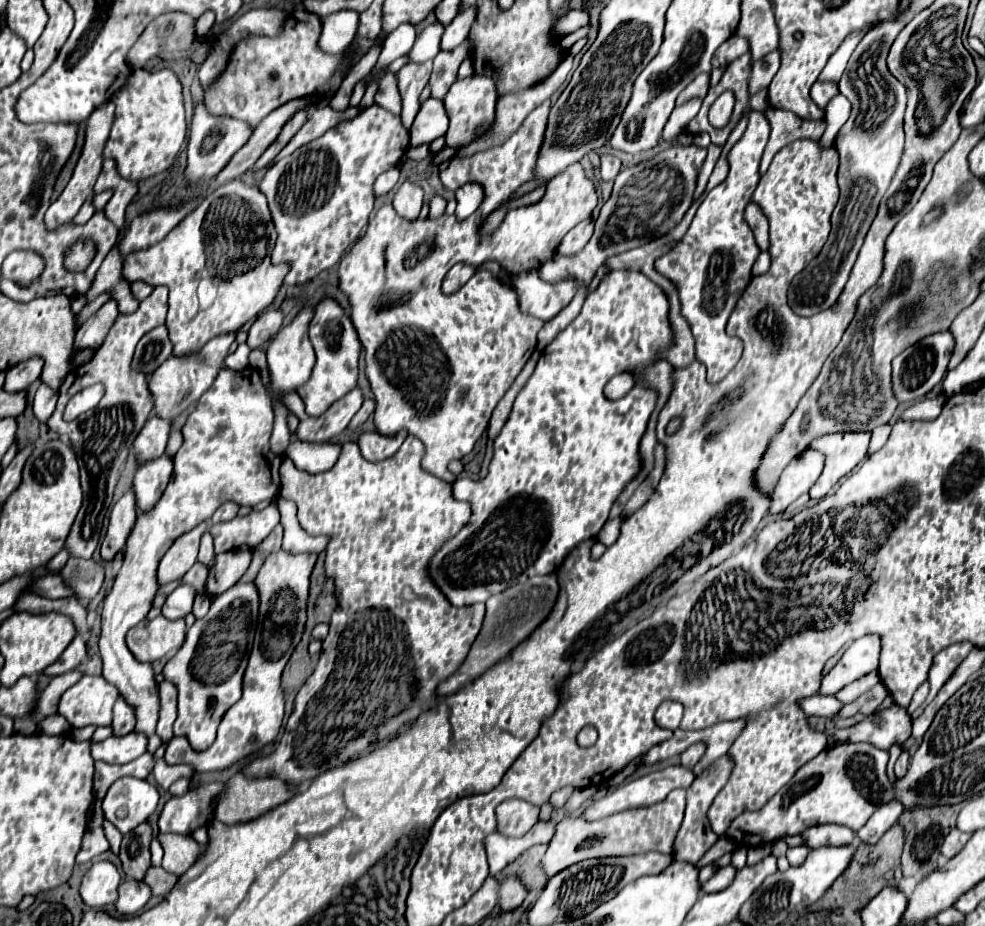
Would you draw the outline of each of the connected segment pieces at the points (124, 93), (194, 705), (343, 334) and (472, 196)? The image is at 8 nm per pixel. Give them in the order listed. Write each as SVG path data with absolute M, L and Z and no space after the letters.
M134 69L132 77L118 89L112 97L116 104L116 117L110 131L110 137L106 141L104 159L114 159L118 165L118 171L128 181L144 181L148 177L154 177L162 171L166 171L176 155L180 153L180 147L186 139L186 113L184 113L184 99L182 99L182 83L176 77L172 69L160 69L160 71L146 71L146 69Z
M254 581L232 585L212 601L210 611L204 617L196 619L186 633L184 645L164 667L166 681L178 691L174 735L184 735L196 751L204 751L214 743L222 715L242 695L242 675L258 625L258 607L260 595Z
M322 297L316 303L314 317L310 321L310 341L316 351L316 365L310 381L298 389L298 395L302 397L306 415L320 417L334 401L338 401L342 395L346 395L350 389L356 387L360 341L350 317L332 297Z
M466 183L464 187L460 187L456 191L456 201L458 201L458 207L455 210L456 217L460 221L470 217L482 203L482 195L484 195L484 191L478 183Z

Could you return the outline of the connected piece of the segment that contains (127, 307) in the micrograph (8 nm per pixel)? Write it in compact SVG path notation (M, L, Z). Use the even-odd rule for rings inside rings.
M112 249L106 255L90 289L86 291L86 299L90 303L104 293L108 293L112 299L118 301L120 313L134 313L138 309L138 301L130 293L130 283L126 279L122 279L122 257L120 257L118 249Z

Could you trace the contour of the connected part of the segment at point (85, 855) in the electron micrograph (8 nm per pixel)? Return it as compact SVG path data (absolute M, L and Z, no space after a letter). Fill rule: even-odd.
M98 827L98 829L88 829L88 831L84 833L84 837L82 837L82 847L80 847L78 855L76 855L76 863L78 863L78 865L80 865L80 863L86 863L86 861L90 861L92 857L104 853L106 849L108 849L108 841L106 841L106 837L104 837L104 831L102 831L100 827Z

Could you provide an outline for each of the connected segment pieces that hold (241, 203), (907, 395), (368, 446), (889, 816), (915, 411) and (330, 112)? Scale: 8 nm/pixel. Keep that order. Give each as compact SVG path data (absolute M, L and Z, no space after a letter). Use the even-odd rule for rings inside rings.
M234 179L206 195L158 245L130 253L124 259L124 277L128 281L162 283L170 289L166 327L174 355L192 355L212 337L238 331L276 299L290 267L288 263L272 265L270 251L274 241L276 231L266 197L258 187ZM204 277L212 279L216 287L216 297L210 305L202 305L198 299L198 283Z
M946 329L946 331L932 333L924 339L920 339L918 343L914 343L906 351L902 351L898 357L894 357L892 391L894 391L894 397L898 399L898 403L910 403L910 401L918 401L918 399L926 397L926 393L944 379L952 351L954 351L954 335L950 333L950 329Z
M402 431L402 435L394 435L394 437L384 437L380 433L362 433L358 439L358 445L362 449L362 455L368 461L382 461L398 451L398 447L406 439L406 435L408 433L404 433L404 431Z
M888 803L886 807L880 807L874 811L874 815L868 819L868 823L858 831L858 837L864 843L876 843L904 813L904 808L900 803Z
M946 397L925 398L918 403L914 403L912 407L908 407L904 413L902 413L902 419L920 419L920 421L932 421L940 415Z
M330 105L318 107L318 109L314 111L314 115L308 117L308 121L304 123L304 127L292 137L292 141L288 143L288 147L282 149L280 155L278 155L274 161L278 161L278 159L290 155L290 153L292 153L294 149L298 149L300 145L306 145L306 143L314 141L316 137L324 135L330 127L338 125L342 119L348 119L348 117L358 115L358 111L360 111L360 107L348 107L348 109L344 109L344 111L336 111L336 109L332 109Z

